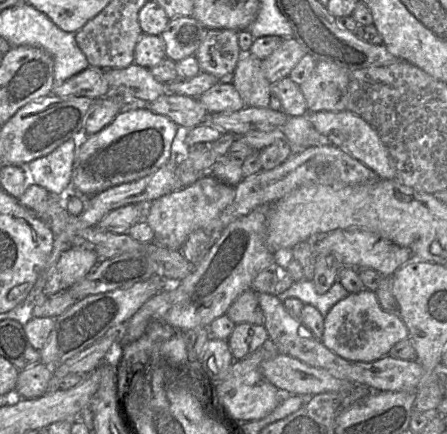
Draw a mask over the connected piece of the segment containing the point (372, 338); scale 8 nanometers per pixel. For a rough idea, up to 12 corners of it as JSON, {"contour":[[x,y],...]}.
{"contour":[[348,293],[321,342],[350,361],[387,355],[408,329],[376,294]]}

